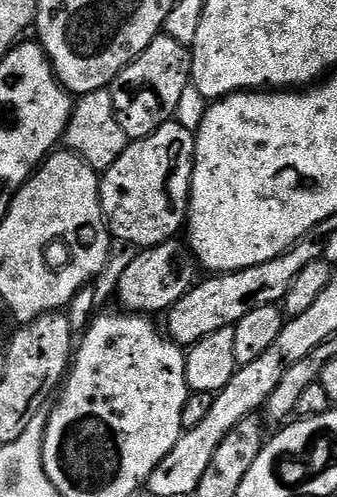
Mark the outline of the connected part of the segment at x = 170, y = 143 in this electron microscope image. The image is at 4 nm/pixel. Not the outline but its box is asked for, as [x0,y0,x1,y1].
[100,119,195,249]

